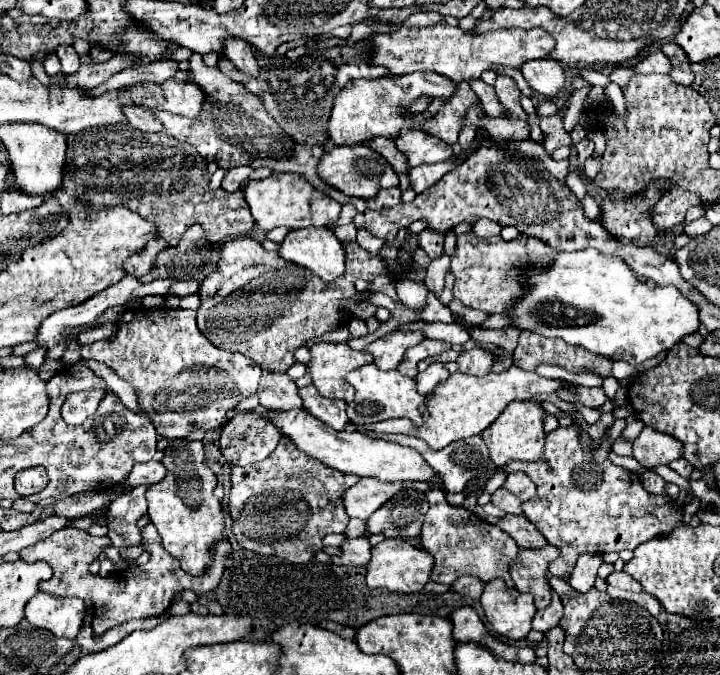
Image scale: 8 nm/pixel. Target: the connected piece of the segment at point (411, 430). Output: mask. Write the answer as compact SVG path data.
M512 364L510 368L506 368L502 372L490 372L482 378L456 372L444 384L440 384L440 388L436 388L436 392L432 392L426 398L428 420L422 426L414 426L410 420L396 418L396 420L388 420L388 422L380 422L380 424L368 424L366 428L372 428L372 432L416 436L416 438L422 438L424 442L428 442L428 446L432 450L442 450L450 442L482 434L490 426L490 422L494 422L512 400L532 400L536 394L550 394L560 388L564 388L564 380L542 378L536 372L522 370L518 364Z

